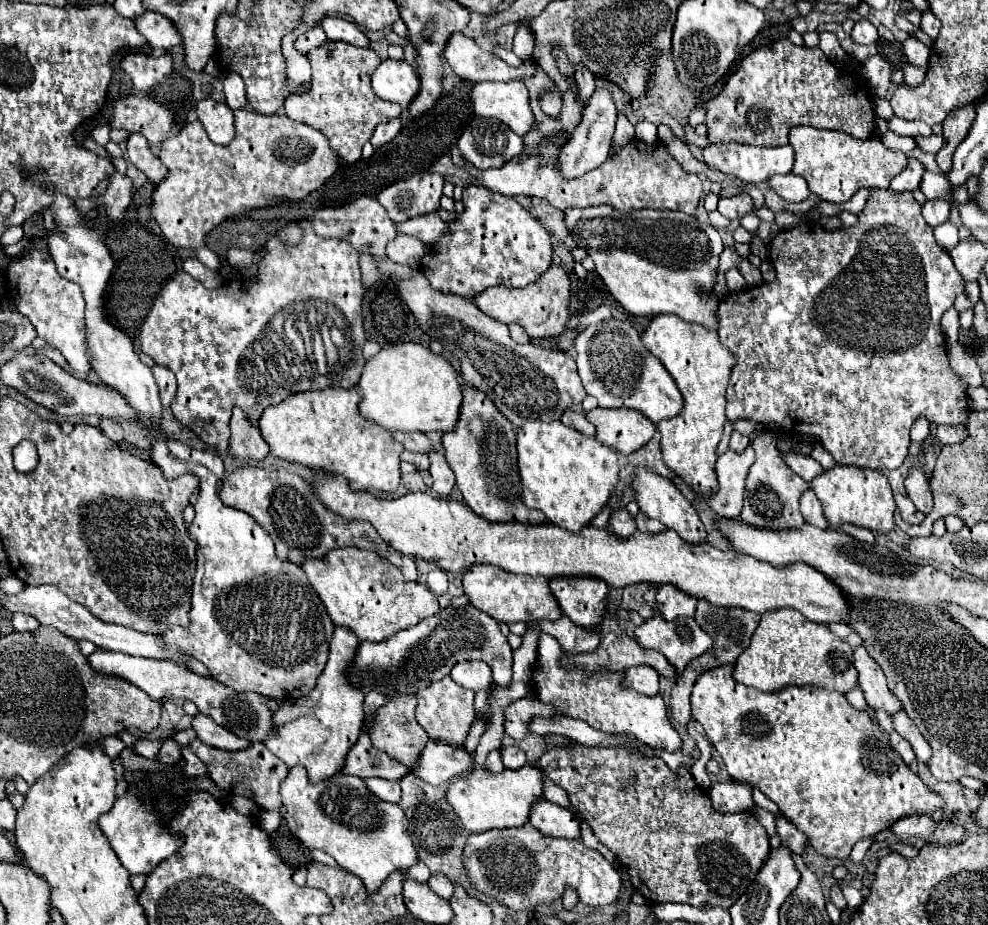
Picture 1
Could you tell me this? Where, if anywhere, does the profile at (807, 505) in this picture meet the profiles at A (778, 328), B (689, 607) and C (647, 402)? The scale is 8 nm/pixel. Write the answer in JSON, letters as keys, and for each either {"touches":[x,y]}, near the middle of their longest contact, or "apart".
{"A":"apart","B":"apart","C":"apart"}

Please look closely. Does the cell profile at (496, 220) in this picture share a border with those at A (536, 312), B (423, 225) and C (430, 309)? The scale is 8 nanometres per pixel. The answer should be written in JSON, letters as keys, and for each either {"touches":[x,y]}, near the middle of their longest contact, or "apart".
{"A":{"touches":[512,287]},"B":{"touches":[441,236]},"C":{"touches":[441,291]}}

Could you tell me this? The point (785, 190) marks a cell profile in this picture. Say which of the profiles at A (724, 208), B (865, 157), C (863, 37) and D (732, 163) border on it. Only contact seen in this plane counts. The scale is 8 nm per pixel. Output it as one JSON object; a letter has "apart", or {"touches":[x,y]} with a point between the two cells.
{"A":"apart","B":{"touches":[803,179]},"C":"apart","D":{"touches":[779,174]}}

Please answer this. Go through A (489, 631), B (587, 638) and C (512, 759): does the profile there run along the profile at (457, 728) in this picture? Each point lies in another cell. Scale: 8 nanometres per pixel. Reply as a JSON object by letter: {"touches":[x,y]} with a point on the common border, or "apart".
{"A":{"touches":[431,682]},"B":"apart","C":"apart"}

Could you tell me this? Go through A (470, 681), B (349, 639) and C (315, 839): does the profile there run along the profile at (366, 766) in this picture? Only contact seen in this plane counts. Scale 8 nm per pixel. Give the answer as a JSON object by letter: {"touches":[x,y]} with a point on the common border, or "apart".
{"A":"apart","B":{"touches":[348,752]},"C":{"touches":[354,775]}}

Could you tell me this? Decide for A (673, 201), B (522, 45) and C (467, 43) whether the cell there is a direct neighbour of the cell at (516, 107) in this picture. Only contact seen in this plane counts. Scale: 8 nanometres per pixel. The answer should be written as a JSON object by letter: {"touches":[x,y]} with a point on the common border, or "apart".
{"A":{"touches":[529,107]},"B":"apart","C":{"touches":[497,81]}}

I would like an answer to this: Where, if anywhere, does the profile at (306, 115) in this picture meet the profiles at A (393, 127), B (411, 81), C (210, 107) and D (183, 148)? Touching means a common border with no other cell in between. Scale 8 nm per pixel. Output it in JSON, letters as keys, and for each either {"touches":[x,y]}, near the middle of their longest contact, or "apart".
{"A":{"touches":[380,123]},"B":{"touches":[382,97]},"C":"apart","D":{"touches":[319,131]}}

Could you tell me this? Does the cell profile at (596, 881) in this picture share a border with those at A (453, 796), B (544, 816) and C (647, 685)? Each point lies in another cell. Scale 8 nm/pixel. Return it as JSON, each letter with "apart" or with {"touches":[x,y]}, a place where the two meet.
{"A":{"touches":[493,828]},"B":{"touches":[557,837]},"C":"apart"}

